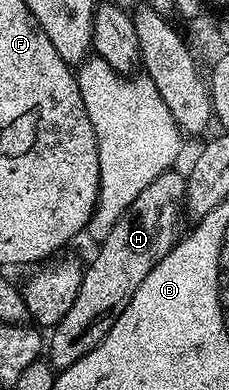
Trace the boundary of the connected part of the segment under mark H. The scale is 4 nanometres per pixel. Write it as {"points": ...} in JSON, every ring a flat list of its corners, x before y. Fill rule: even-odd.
{"points":[[179,169,167,170,154,184,148,184,130,204,130,208,120,217,118,224,99,243,100,251,92,258,92,263,84,266,82,284,78,296,70,307,70,312,62,316,58,325,51,327,46,338,46,358,57,371,74,365,82,356,100,345,100,341,114,328,118,316,126,312,126,304,134,300,134,292,142,288,142,280,172,251,180,241,180,221,186,215,184,197,188,184]]}

